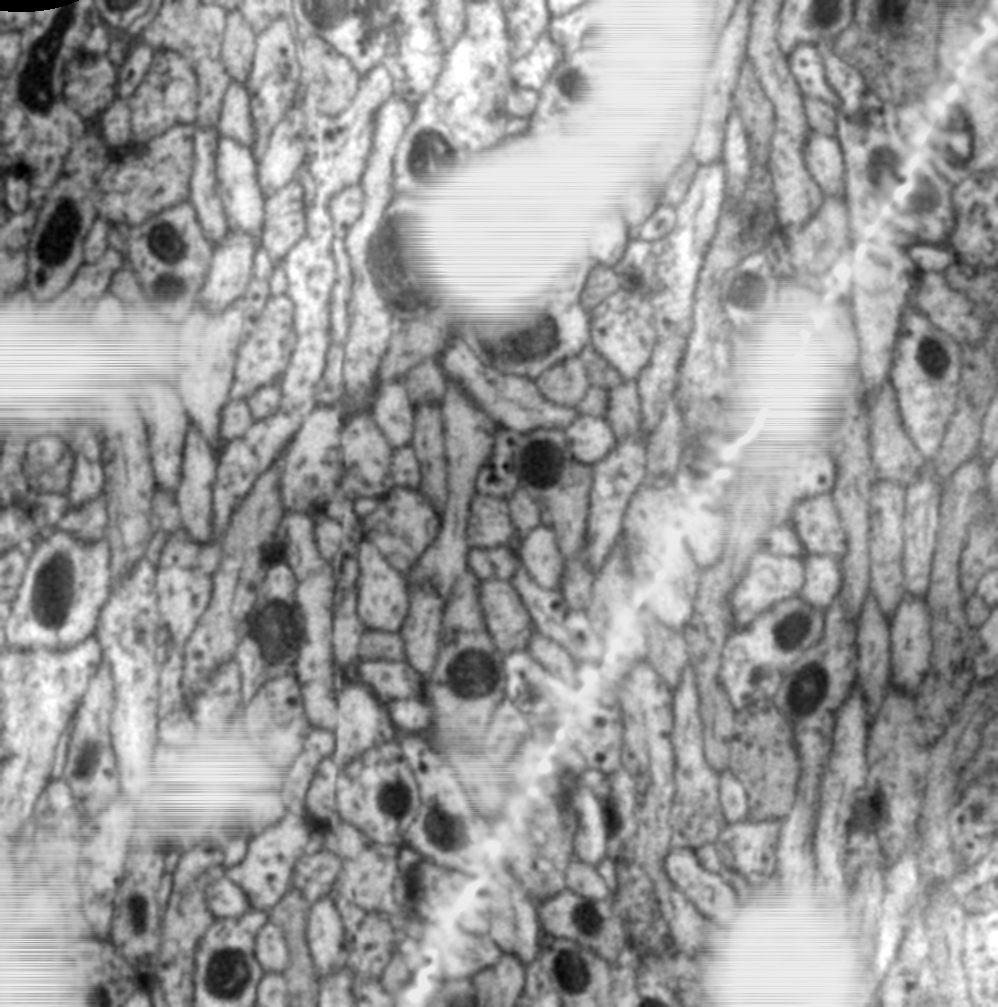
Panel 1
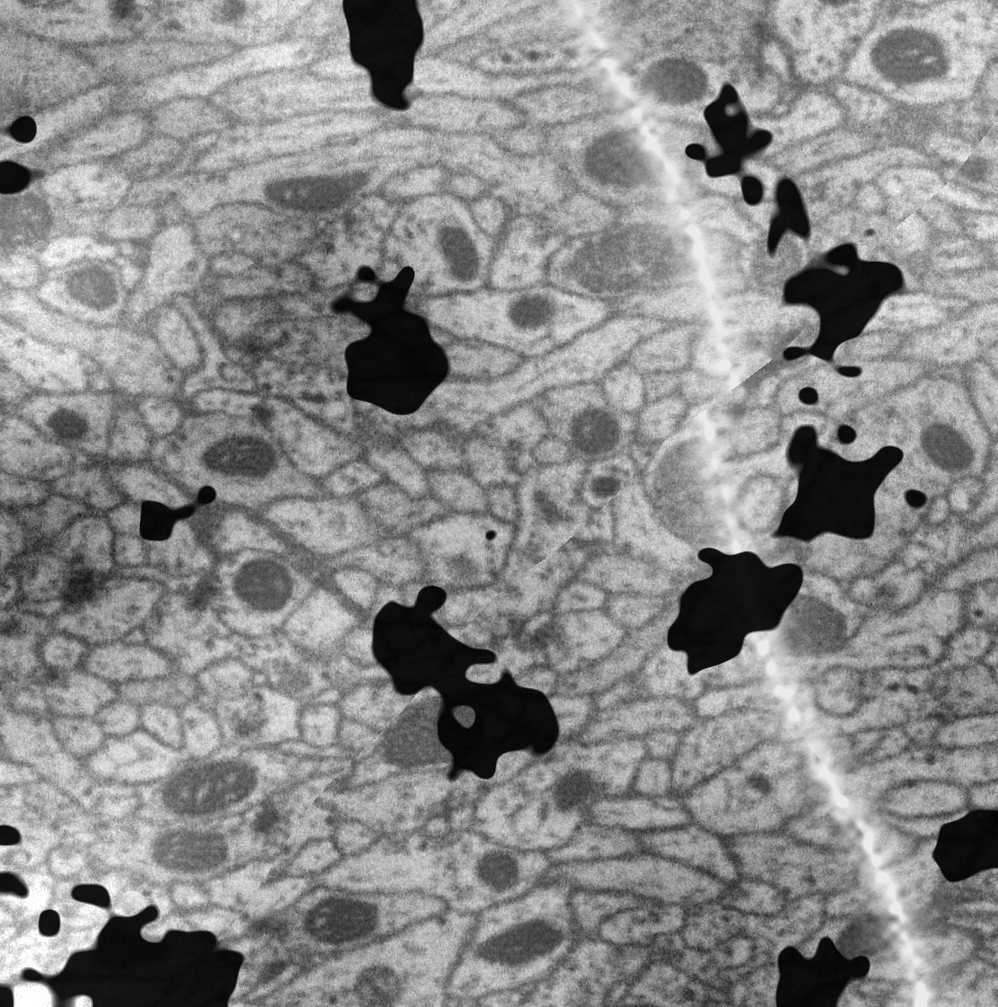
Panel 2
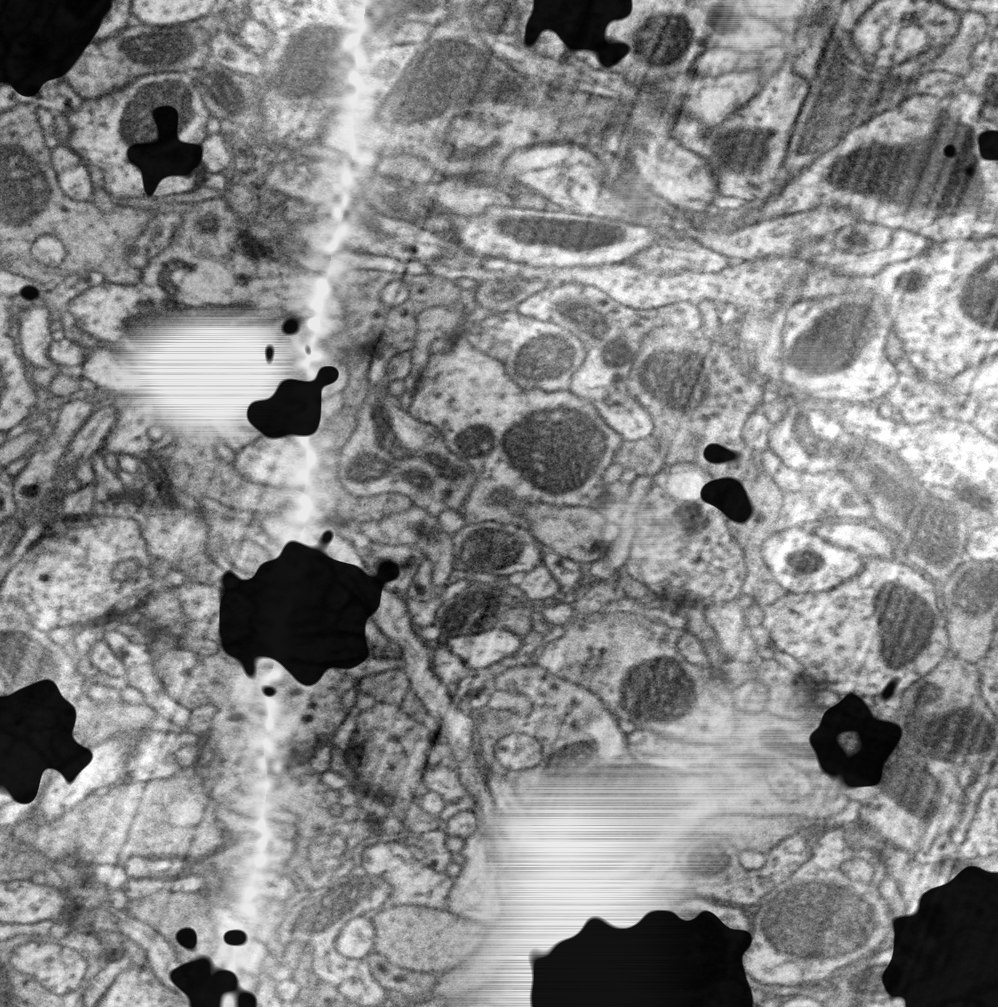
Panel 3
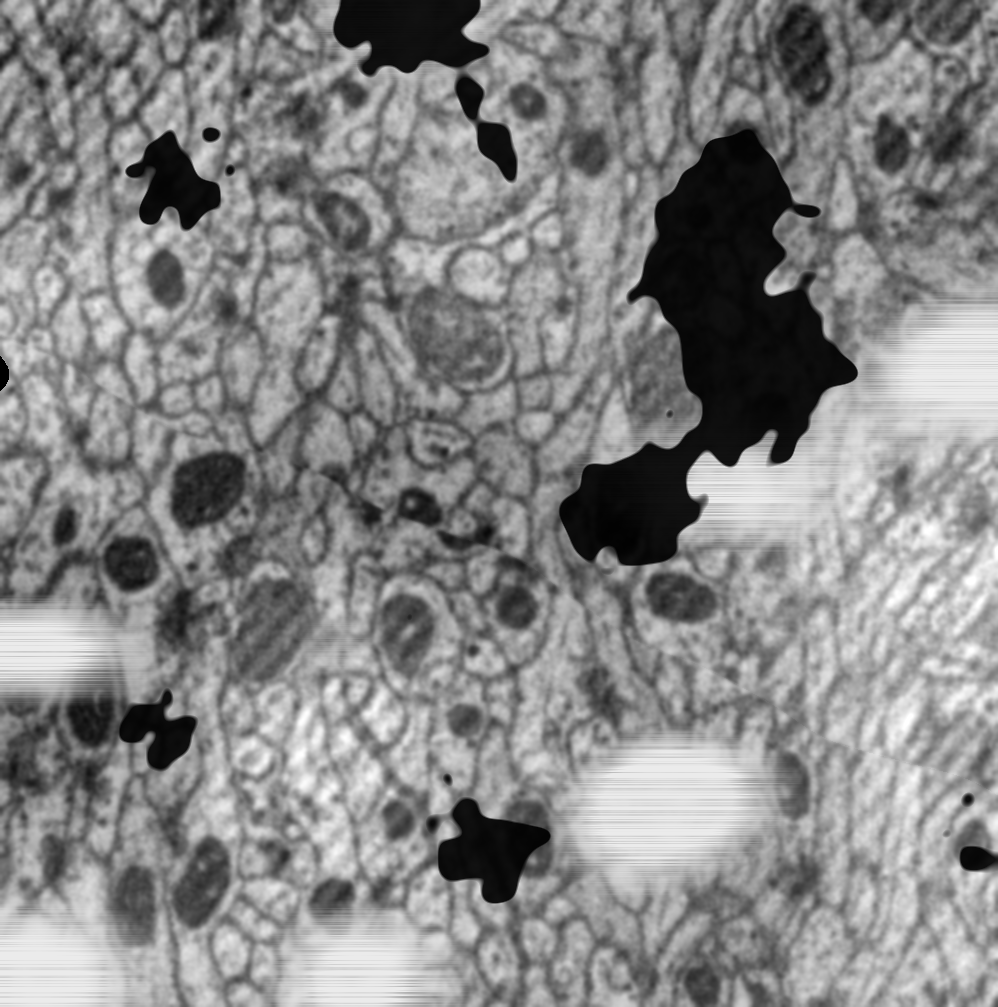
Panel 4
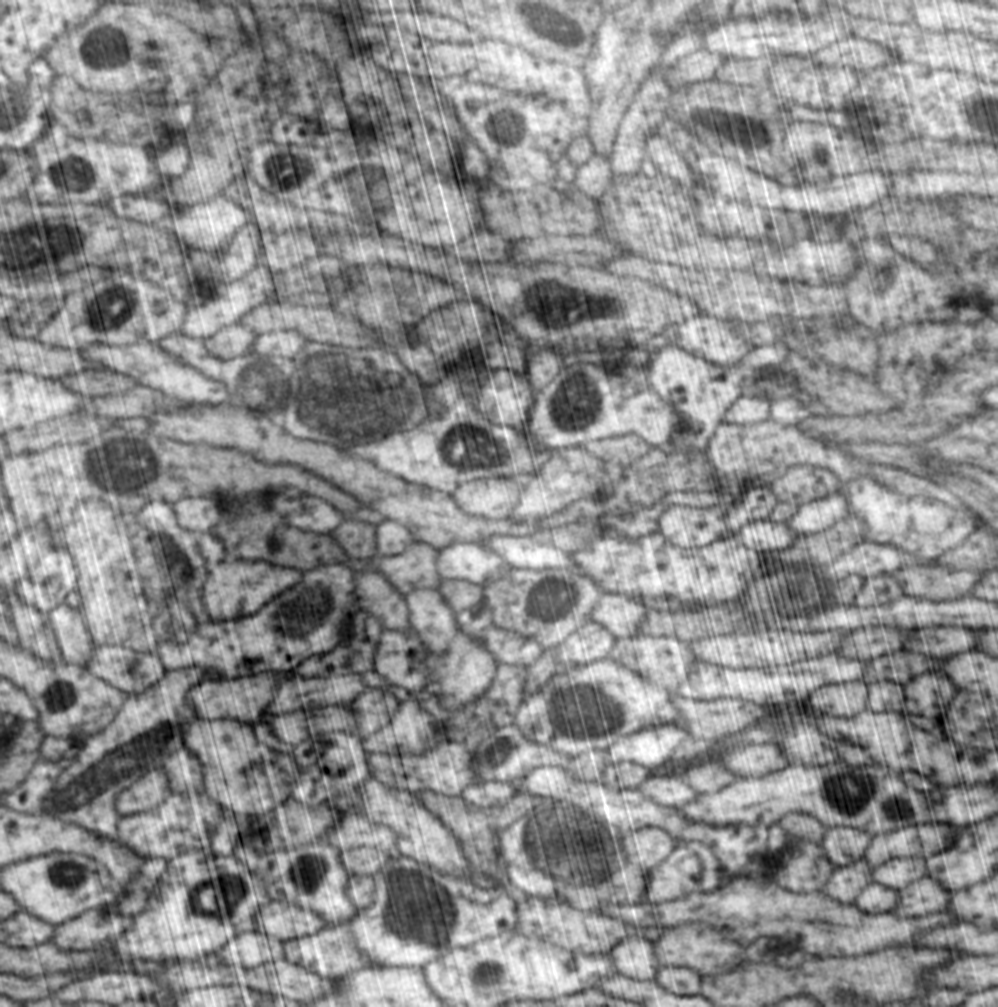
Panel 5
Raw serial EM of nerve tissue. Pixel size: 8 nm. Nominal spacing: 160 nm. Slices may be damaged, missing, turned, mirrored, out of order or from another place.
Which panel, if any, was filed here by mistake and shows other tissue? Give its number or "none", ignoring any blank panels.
3

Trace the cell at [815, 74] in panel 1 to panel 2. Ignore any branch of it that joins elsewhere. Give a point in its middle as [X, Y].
[982, 228]

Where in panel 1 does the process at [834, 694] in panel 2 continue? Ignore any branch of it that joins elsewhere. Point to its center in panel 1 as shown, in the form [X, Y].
[344, 208]

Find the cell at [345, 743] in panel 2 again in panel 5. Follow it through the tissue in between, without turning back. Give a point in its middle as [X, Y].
[628, 887]

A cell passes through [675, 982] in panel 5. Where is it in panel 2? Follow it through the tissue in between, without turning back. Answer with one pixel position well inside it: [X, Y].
[318, 856]

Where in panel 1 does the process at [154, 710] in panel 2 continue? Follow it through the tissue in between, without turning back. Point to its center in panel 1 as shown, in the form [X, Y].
[270, 949]

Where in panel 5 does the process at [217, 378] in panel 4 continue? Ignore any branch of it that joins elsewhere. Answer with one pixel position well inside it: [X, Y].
[364, 861]

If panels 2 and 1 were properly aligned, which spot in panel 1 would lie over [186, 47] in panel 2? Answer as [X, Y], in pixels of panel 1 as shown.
[945, 839]

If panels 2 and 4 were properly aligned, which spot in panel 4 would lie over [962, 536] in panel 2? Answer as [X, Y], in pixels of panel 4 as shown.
[440, 83]

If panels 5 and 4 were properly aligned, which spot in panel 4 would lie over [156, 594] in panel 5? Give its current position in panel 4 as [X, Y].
[458, 187]

